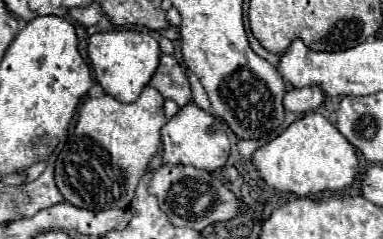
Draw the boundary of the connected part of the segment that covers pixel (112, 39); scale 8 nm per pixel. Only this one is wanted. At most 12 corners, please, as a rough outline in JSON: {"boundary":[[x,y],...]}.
{"boundary":[[143,31],[95,33],[97,83],[135,101],[159,65],[159,43]]}

